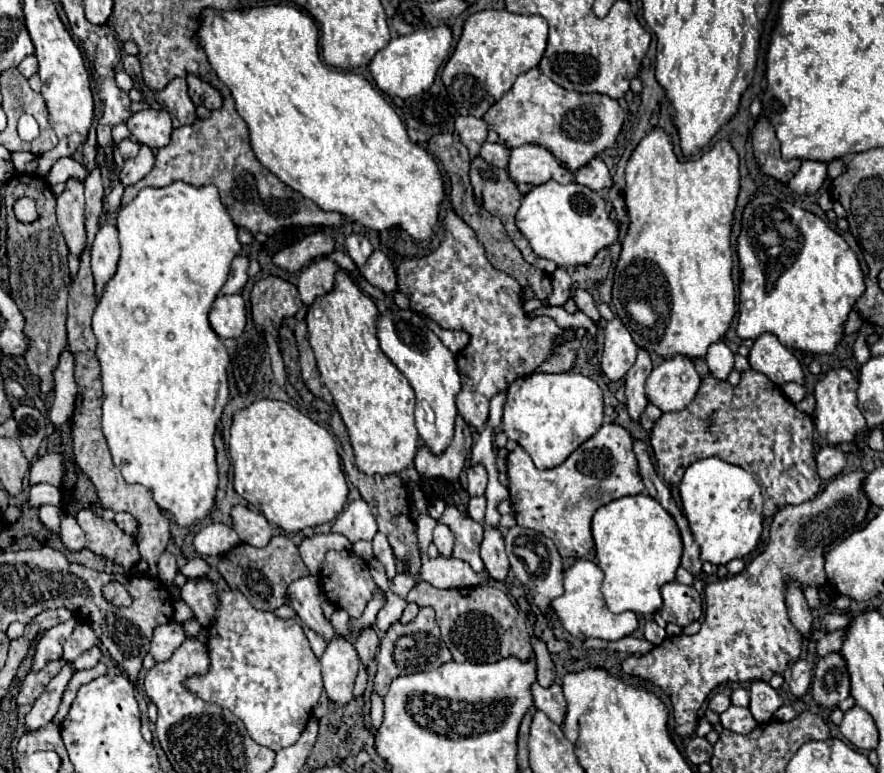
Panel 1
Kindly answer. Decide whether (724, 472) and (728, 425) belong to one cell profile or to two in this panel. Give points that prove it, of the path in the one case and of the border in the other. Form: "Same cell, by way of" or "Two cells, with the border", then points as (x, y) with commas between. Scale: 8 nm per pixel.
Two cells, with the border (685, 473), (686, 469), (692, 463), (696, 463), (697, 460), (717, 457), (726, 461), (726, 463), (743, 467), (756, 480), (760, 489)

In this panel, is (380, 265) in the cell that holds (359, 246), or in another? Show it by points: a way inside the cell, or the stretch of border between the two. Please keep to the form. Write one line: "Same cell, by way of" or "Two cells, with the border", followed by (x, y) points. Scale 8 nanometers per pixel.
Two cells, with the border (360, 270), (362, 270), (362, 267), (364, 267), (366, 261), (370, 258), (370, 255), (372, 255), (372, 253), (375, 251)

